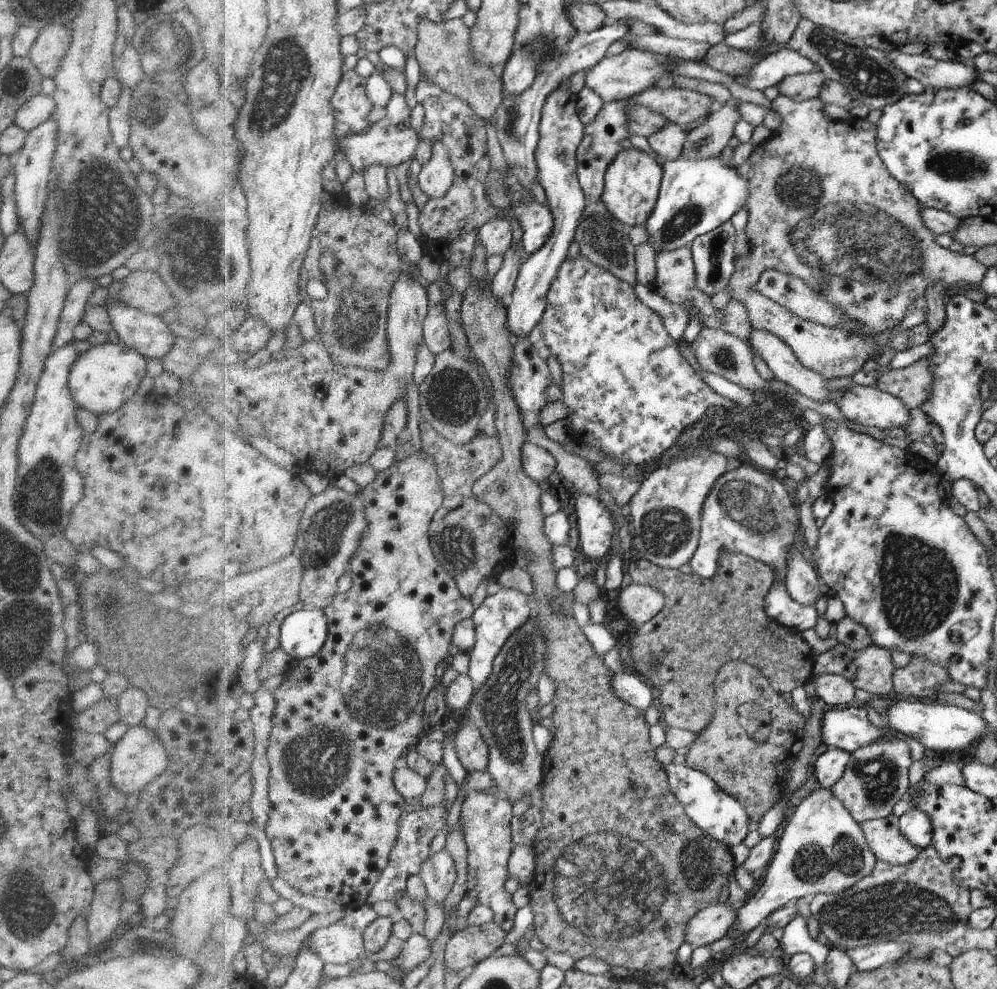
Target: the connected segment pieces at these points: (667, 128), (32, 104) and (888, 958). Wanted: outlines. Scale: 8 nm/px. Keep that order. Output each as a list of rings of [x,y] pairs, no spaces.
[[[672,121],[666,122],[660,130],[648,136],[650,148],[665,160],[680,159],[687,133],[683,126]]]
[[[41,92],[22,104],[16,112],[14,123],[26,132],[30,132],[50,119],[54,108],[56,108],[56,102],[52,95],[45,95]]]
[[[884,942],[878,944],[856,947],[846,951],[854,968],[858,972],[872,972],[886,964],[894,963],[904,958],[908,952],[913,952],[911,943],[898,944],[898,942]]]

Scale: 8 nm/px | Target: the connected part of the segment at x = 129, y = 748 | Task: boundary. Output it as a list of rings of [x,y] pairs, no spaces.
[[[144,723],[132,726],[115,743],[110,769],[112,786],[116,786],[116,790],[120,790],[124,794],[132,794],[132,792],[139,794],[146,784],[150,784],[154,778],[166,770],[170,764],[169,760],[168,750],[166,750],[164,742],[158,740],[157,731],[150,730]]]

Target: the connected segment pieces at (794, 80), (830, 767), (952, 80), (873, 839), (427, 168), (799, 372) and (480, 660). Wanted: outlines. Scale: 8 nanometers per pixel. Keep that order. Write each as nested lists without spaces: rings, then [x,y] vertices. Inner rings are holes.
[[[821,71],[810,74],[795,74],[785,76],[778,84],[778,92],[782,96],[789,96],[796,102],[815,99],[819,96],[821,86],[826,76]]]
[[[829,747],[814,764],[816,778],[822,788],[832,788],[844,776],[852,753],[844,749]]]
[[[895,48],[888,53],[888,60],[907,77],[921,82],[925,88],[972,87],[979,80],[976,68],[970,68],[957,59],[937,60],[930,56],[905,54]]]
[[[896,815],[866,820],[859,825],[868,846],[878,860],[892,865],[908,865],[912,860],[916,860],[921,852],[921,848],[916,848],[904,838]]]
[[[442,141],[432,144],[432,157],[422,166],[419,184],[431,199],[442,199],[456,180],[456,170],[450,161],[448,147]]]
[[[752,328],[748,344],[748,347],[754,350],[754,354],[766,362],[775,378],[782,380],[783,384],[792,386],[796,392],[816,402],[836,400],[837,394],[833,394],[828,388],[829,380],[820,376],[818,372],[804,368],[790,350],[790,346],[784,344],[776,334]]]
[[[502,587],[496,594],[488,595],[471,619],[475,626],[475,643],[469,651],[470,663],[468,676],[472,678],[476,690],[486,682],[493,669],[496,655],[502,650],[502,645],[510,639],[510,634],[518,628],[522,628],[531,617],[529,595],[522,594],[518,590]]]

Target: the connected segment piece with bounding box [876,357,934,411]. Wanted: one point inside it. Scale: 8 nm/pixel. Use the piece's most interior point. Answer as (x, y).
(912, 384)

